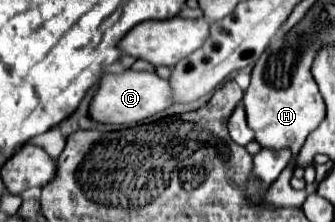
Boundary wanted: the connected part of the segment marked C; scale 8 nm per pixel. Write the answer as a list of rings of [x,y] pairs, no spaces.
[[[125,70],[123,74],[105,74],[105,78],[101,78],[99,90],[91,102],[89,114],[91,118],[103,124],[131,124],[169,108],[171,102],[173,102],[173,96],[171,96],[169,80],[157,76],[155,72]]]

